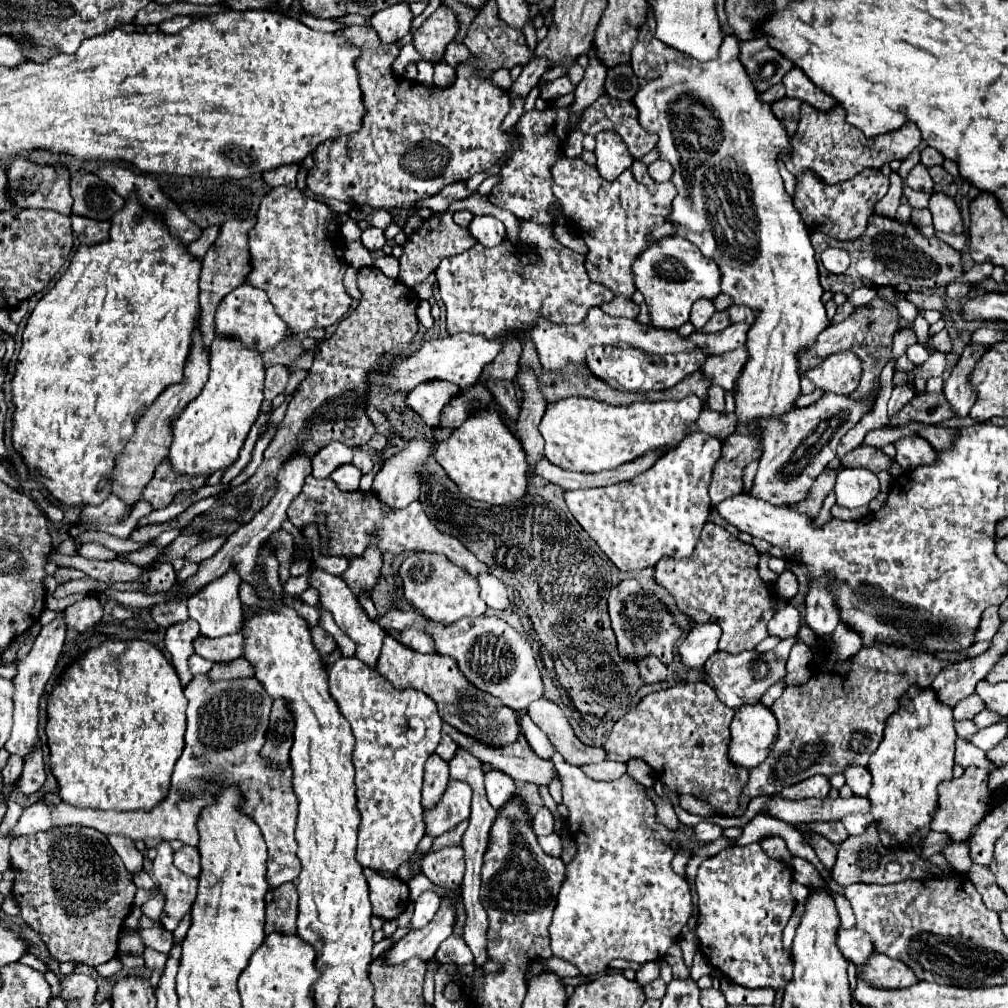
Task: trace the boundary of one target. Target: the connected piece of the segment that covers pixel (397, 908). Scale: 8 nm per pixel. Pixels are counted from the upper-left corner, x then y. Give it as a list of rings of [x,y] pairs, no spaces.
[[[363,869],[363,875],[367,877],[369,883],[373,915],[385,921],[397,919],[405,911],[409,899],[407,883],[401,881],[399,877],[385,877],[377,871],[367,871],[367,869]]]

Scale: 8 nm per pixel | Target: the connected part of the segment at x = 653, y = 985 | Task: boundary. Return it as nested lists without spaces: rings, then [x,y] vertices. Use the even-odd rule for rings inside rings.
[[[655,979],[655,981],[647,983],[643,987],[643,991],[645,991],[645,995],[649,999],[663,999],[663,995],[665,995],[665,983],[663,983],[663,979]]]

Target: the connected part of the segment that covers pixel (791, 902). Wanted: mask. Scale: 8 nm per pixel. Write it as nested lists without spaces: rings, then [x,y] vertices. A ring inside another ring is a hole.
[[[751,843],[745,847],[727,847],[715,857],[707,857],[699,865],[695,877],[695,889],[699,899],[697,935],[701,939],[701,953],[707,957],[711,967],[719,969],[733,983],[747,989],[771,987],[777,991],[789,983],[793,973],[793,961],[791,953],[783,951],[781,933],[795,909],[795,899],[791,899],[791,883],[791,869],[785,863],[771,859],[759,843]]]

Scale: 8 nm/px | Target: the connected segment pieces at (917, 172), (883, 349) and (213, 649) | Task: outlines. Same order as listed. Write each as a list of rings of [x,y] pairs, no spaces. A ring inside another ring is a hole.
[[[921,163],[911,169],[911,173],[909,173],[909,177],[907,177],[907,187],[911,187],[913,191],[929,193],[929,195],[933,193],[933,181],[931,181],[927,169],[921,167]]]
[[[875,297],[869,305],[863,305],[857,309],[857,313],[853,313],[851,317],[847,317],[843,323],[835,323],[827,329],[823,329],[819,333],[819,339],[815,341],[815,347],[811,347],[811,351],[807,351],[807,355],[803,355],[803,359],[799,359],[799,375],[801,375],[801,395],[813,393],[815,385],[805,377],[807,367],[817,365],[821,359],[825,359],[831,353],[837,351],[847,351],[851,349],[855,355],[859,355],[859,359],[863,361],[863,385],[861,385],[861,393],[857,393],[857,397],[853,399],[865,399],[871,393],[873,383],[877,381],[881,369],[885,367],[885,363],[891,357],[891,345],[893,345],[893,335],[899,329],[897,325],[899,313],[893,305],[889,305],[887,301],[883,301],[881,297]]]
[[[239,631],[235,635],[223,635],[217,639],[207,639],[199,635],[193,645],[195,645],[195,653],[209,661],[215,661],[215,663],[233,661],[243,655],[243,633]]]

